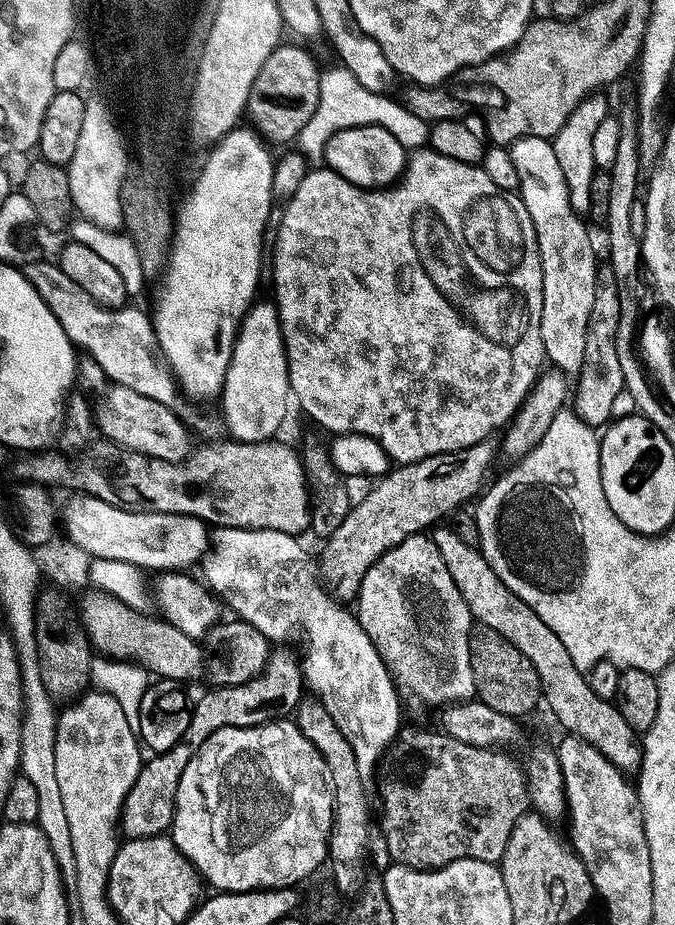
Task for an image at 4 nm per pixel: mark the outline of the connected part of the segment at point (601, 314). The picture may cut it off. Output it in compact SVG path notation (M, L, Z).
M604 266L596 274L594 310L590 310L584 369L574 384L574 411L589 428L597 430L603 429L612 420L614 401L617 400L618 394L626 390L626 374L622 374L621 355L618 354L618 322L622 322L618 282L614 282L614 270L611 266Z

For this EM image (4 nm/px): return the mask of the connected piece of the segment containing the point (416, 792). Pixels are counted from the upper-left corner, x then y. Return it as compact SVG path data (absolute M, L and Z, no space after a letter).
M401 731L399 743L391 749L392 773L384 784L384 828L388 831L388 852L397 864L405 864L414 870L424 872L437 872L451 863L463 860L477 860L499 865L506 854L506 848L510 846L511 835L518 822L529 811L530 793L528 791L528 777L523 763L520 764L509 753L495 748L479 748L478 746L466 746L466 742L458 742L452 736L436 732L408 732Z

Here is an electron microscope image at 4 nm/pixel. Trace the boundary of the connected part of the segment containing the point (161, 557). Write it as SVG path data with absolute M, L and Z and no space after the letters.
M87 494L77 495L76 498L77 500L70 501L65 508L63 505L62 528L67 538L76 543L78 547L81 547L86 554L92 557L93 561L113 560L114 562L126 562L141 570L149 570L148 568L150 568L156 572L155 574L163 574L192 570L196 563L199 565L209 555L210 528L203 520L195 520L193 516L128 512L125 508L107 504Z

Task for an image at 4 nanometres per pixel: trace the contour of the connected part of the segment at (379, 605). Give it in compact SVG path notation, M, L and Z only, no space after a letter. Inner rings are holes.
M424 534L412 536L402 542L402 546L386 553L364 579L358 597L359 604L358 619L362 630L366 630L374 642L384 665L392 673L392 679L401 689L409 688L424 704L455 706L477 699L474 666L470 658L470 642L474 631L470 606L466 606L466 598L462 598L432 539Z

